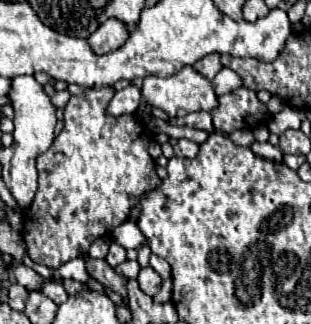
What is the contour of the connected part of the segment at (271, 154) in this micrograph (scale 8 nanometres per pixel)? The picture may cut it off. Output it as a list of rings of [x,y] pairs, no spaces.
[[[253,142],[249,148],[253,150],[253,154],[257,154],[261,158],[267,158],[267,160],[273,160],[273,162],[281,162],[281,158],[283,158],[283,152],[279,148],[275,148],[275,146],[271,146],[269,142],[265,142],[265,144]]]

